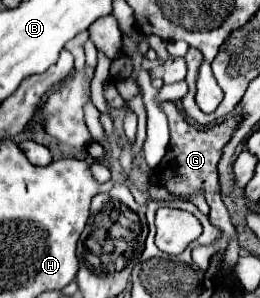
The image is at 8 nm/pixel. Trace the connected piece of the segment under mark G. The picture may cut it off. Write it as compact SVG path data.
M165 101L161 103L161 109L167 113L169 117L169 129L171 129L171 143L167 148L167 153L162 159L159 167L157 168L157 175L160 178L160 170L164 170L166 167L172 167L174 172L177 173L175 179L169 179L164 181L164 186L169 189L169 193L175 193L179 197L187 197L187 195L195 195L203 189L203 195L211 207L211 213L209 213L209 221L211 225L215 225L219 231L221 231L221 239L215 239L213 245L199 245L193 249L193 257L195 257L195 263L207 271L209 267L209 259L215 255L215 253L225 253L227 249L227 241L231 235L235 235L235 227L231 225L229 221L229 213L221 201L221 193L219 193L219 183L217 183L217 163L221 159L221 153L223 153L223 147L225 143L231 139L231 133L237 129L237 117L231 117L227 121L223 121L221 125L215 125L215 127L209 127L209 129L197 129L193 125L189 125L185 121L185 117L179 113L179 109L175 107L175 103L171 101Z

